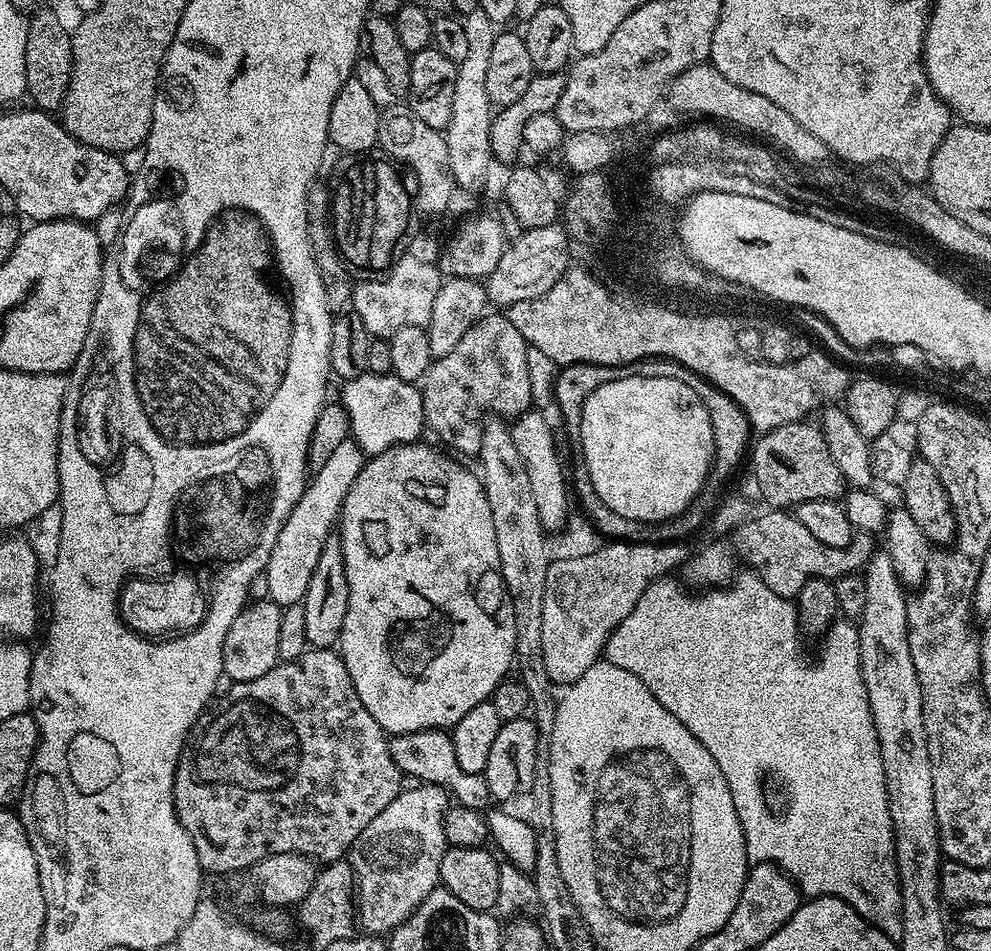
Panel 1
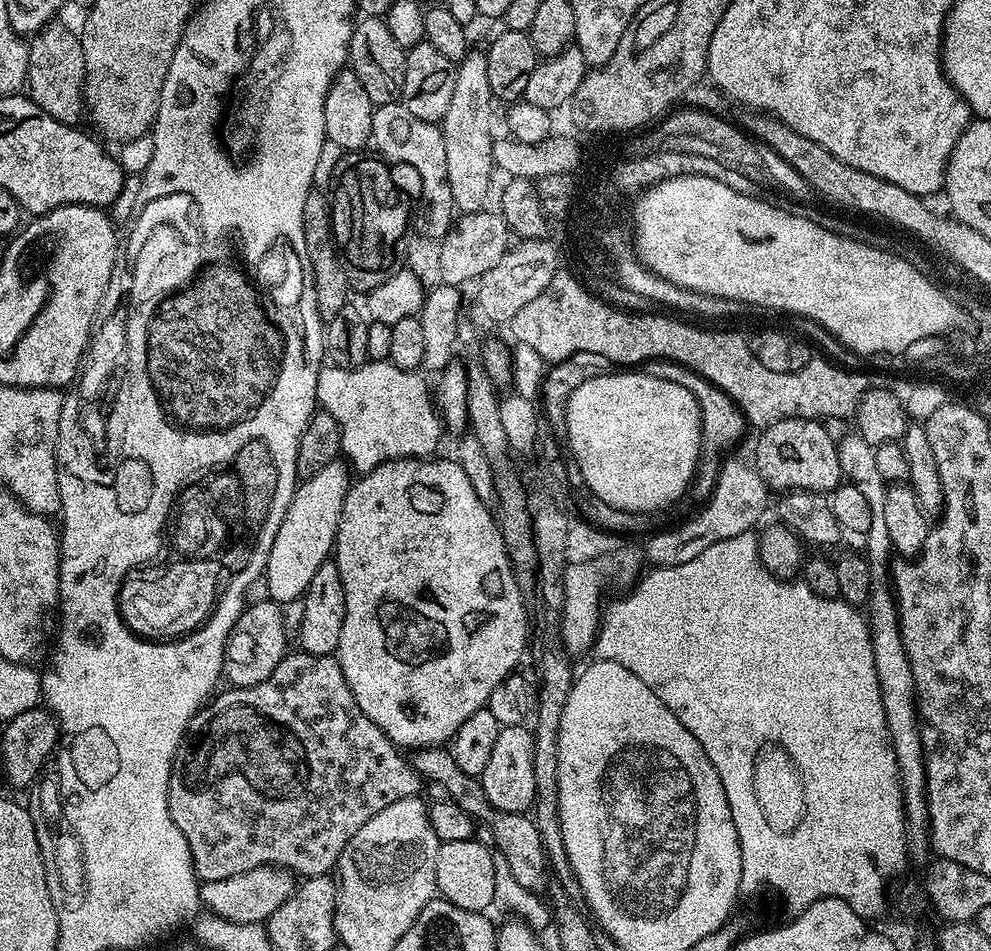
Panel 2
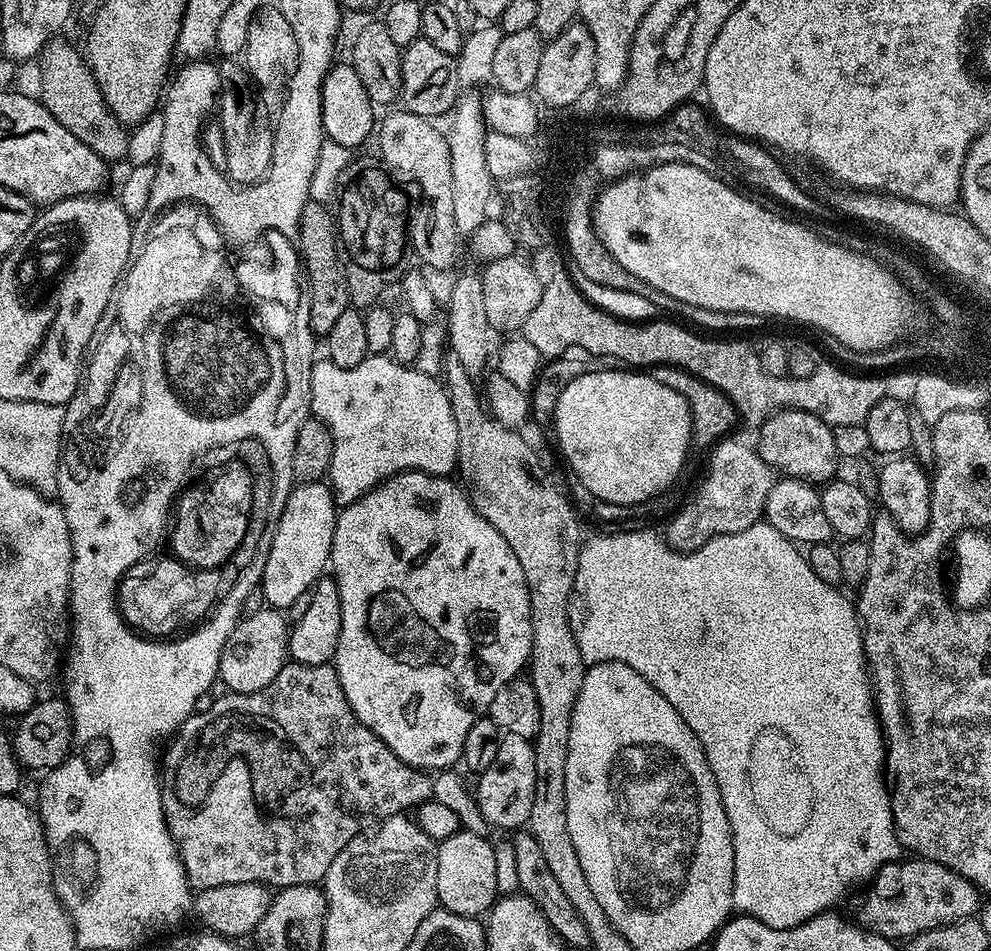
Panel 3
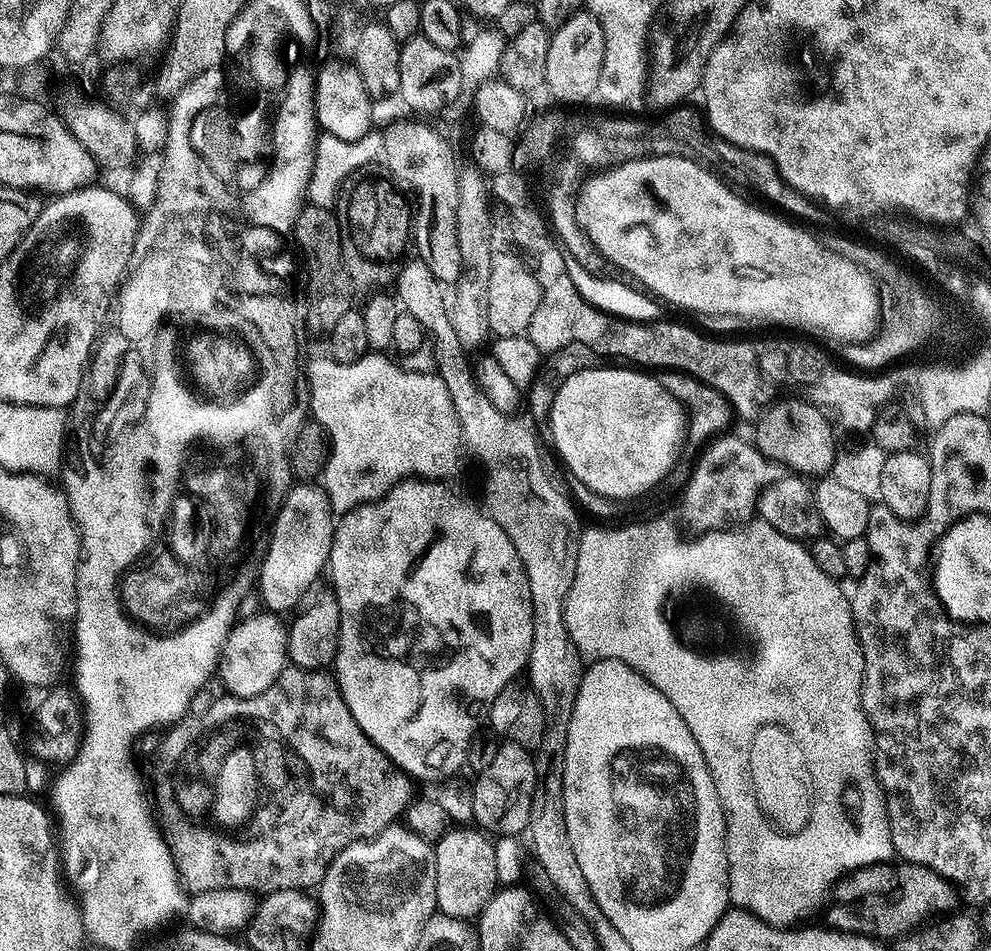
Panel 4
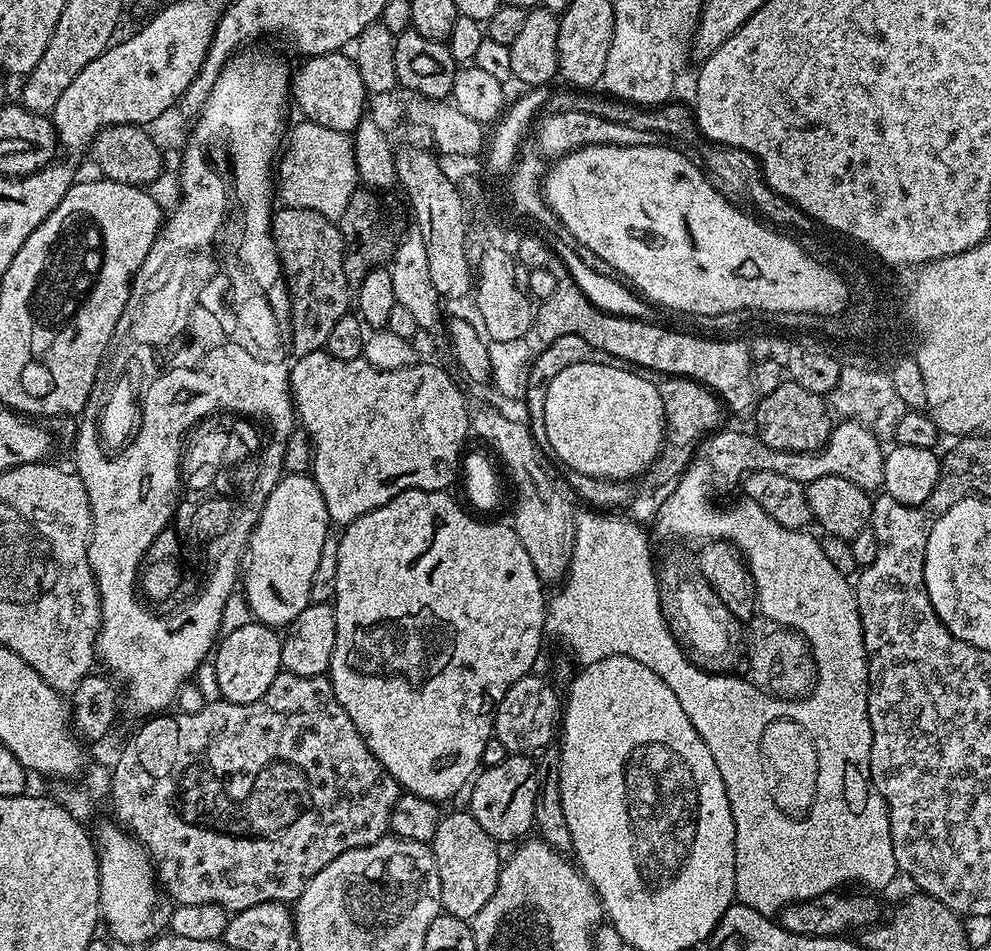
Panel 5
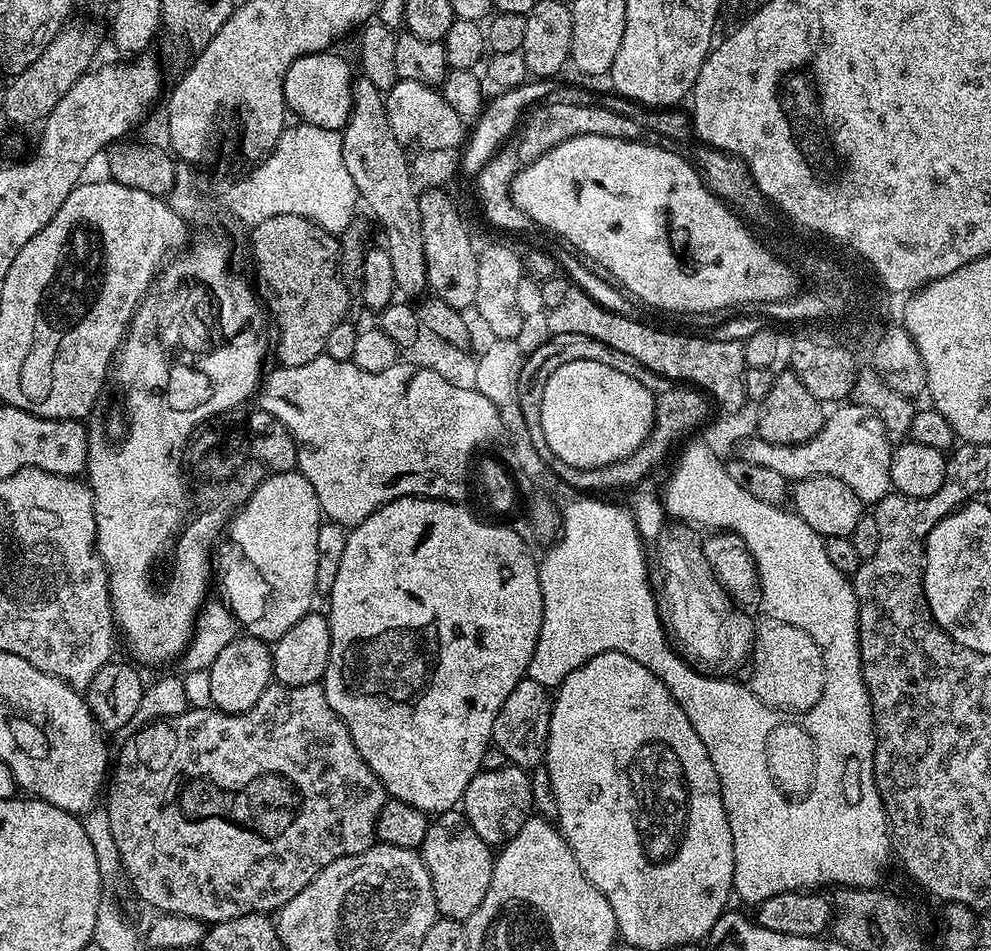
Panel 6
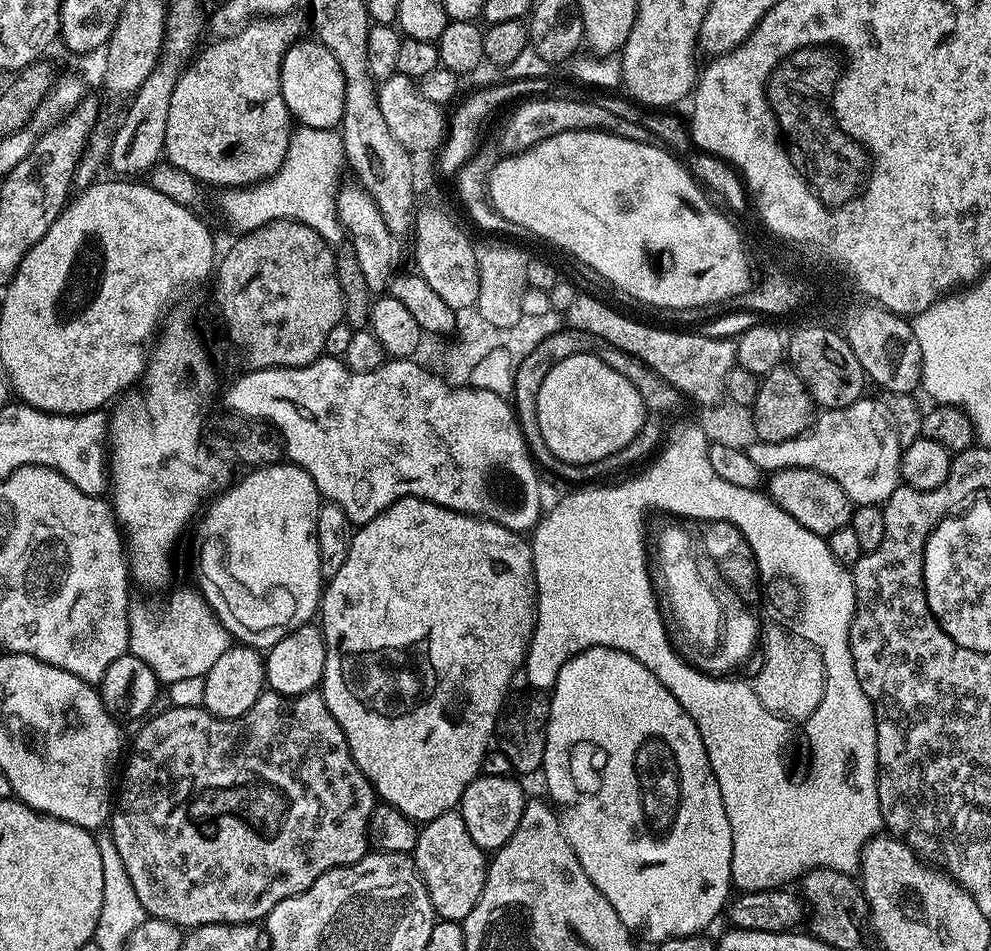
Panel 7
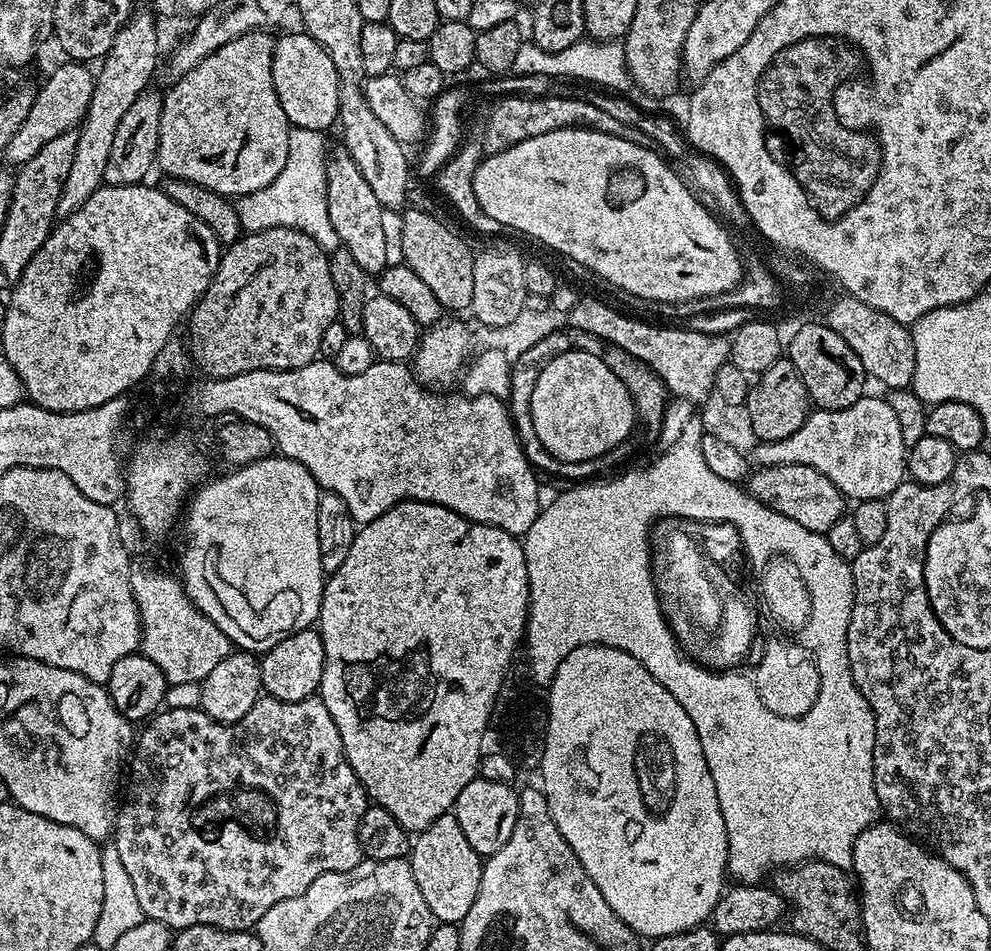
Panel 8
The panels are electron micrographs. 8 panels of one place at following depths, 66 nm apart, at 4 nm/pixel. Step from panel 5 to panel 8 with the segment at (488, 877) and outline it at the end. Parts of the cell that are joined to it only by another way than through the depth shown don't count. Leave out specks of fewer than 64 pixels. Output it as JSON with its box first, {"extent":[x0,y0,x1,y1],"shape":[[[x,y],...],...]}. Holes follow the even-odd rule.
{"extent":[410,815,484,926],"shape":[[[456,815],[434,818],[430,826],[418,833],[412,841],[410,863],[414,870],[414,882],[418,882],[422,898],[426,898],[433,921],[459,926],[466,914],[470,914],[474,898],[478,898],[484,865],[474,846],[470,846],[466,834],[462,834],[462,826],[458,826]]]}

